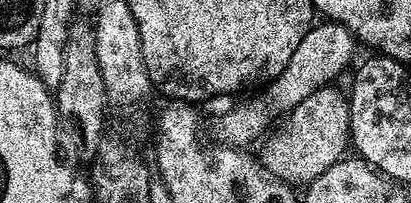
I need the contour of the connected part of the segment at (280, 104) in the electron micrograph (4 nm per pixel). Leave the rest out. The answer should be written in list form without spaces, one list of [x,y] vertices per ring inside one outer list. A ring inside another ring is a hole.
[[[329,21],[315,22],[310,31],[304,33],[304,41],[296,45],[296,53],[292,53],[292,61],[284,65],[284,73],[269,80],[265,88],[266,95],[246,99],[243,103],[228,108],[219,117],[217,138],[239,149],[245,148],[245,143],[250,143],[253,139],[261,140],[271,130],[270,122],[273,121],[274,115],[285,116],[296,105],[300,105],[304,97],[312,97],[316,89],[331,86],[335,82],[334,78],[349,65],[350,58],[354,55],[354,47],[356,48],[354,35],[344,25]]]

